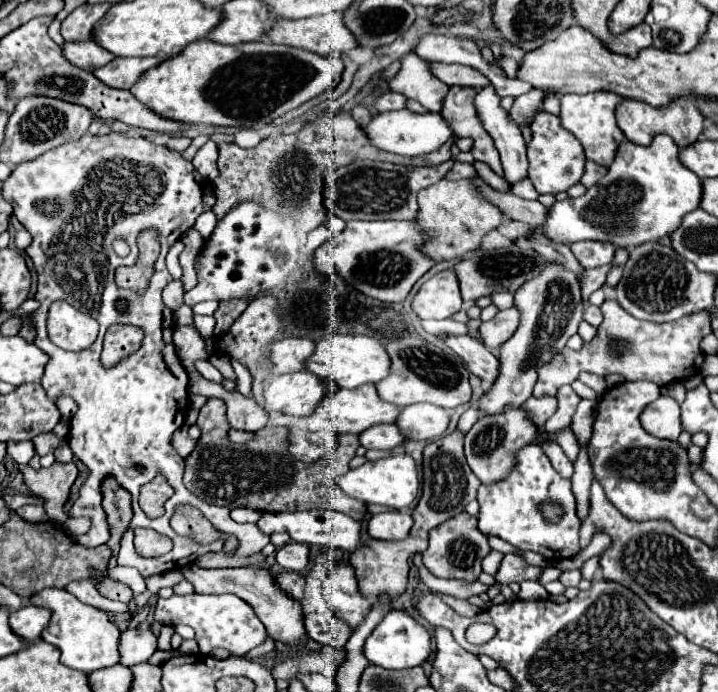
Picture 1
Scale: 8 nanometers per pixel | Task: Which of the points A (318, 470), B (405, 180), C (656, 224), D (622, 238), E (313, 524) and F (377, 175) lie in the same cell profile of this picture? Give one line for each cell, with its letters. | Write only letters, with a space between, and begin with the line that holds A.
A
B F
C D
E

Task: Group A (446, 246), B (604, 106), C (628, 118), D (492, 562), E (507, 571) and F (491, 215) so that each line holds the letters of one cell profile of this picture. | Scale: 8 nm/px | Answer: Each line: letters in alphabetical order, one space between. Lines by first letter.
A F
B
C
D
E

